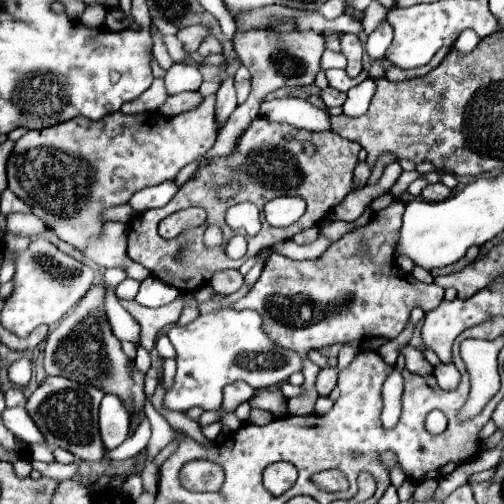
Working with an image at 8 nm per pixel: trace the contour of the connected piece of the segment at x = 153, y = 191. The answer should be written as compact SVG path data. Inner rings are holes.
M172 180L168 182L162 182L158 186L150 186L150 188L144 188L140 192L136 192L130 200L130 206L134 208L134 212L144 212L144 210L150 210L150 208L160 208L164 206L166 202L170 202L170 198L176 194L176 184Z

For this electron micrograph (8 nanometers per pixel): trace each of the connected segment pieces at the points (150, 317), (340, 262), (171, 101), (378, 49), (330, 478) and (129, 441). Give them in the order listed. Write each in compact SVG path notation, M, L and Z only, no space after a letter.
M182 294L166 304L166 306L160 306L160 308L146 308L146 306L140 306L136 300L124 300L120 302L134 318L136 322L140 324L142 328L142 346L150 352L158 340L158 334L164 326L168 324L176 324L180 314L182 314L182 304L184 304L184 298Z
M394 200L388 208L380 210L380 218L374 218L370 224L354 228L352 232L344 234L338 242L332 242L328 246L328 250L322 256L318 256L316 260L292 260L288 256L272 252L266 258L264 270L262 270L258 282L254 284L254 288L232 306L236 310L250 308L250 310L260 312L264 318L264 324L262 324L264 332L282 348L294 350L304 358L302 394L288 400L290 414L314 414L314 402L318 398L316 376L318 376L320 368L306 358L308 350L332 346L338 342L346 344L346 342L364 340L364 338L392 340L404 330L412 308L420 306L424 312L430 312L444 300L444 288L440 288L438 284L416 282L412 276L404 274L400 270L400 266L394 262L392 250L394 250L394 242L398 238L396 234L402 224L402 214L404 214L404 202Z
M180 92L176 96L168 96L166 102L158 108L158 112L164 116L174 116L174 114L194 110L200 104L202 104L202 94L200 92Z
M388 22L380 24L372 36L368 36L368 42L366 42L366 54L372 58L372 60L382 60L388 46L392 42L392 28Z
M324 470L324 472L318 472L316 476L312 476L312 482L320 488L320 490L326 490L326 492L337 492L347 489L348 482L344 474L340 470Z
M144 416L144 420L140 422L140 426L136 428L136 432L130 434L130 436L124 440L124 444L120 444L118 448L108 450L108 452L104 454L104 460L128 460L128 458L134 458L142 448L148 446L150 434L152 434L152 426L150 426L148 416Z

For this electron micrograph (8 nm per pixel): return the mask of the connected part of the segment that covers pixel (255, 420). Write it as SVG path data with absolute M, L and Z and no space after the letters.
M252 408L250 410L250 416L248 416L248 424L256 424L256 426L264 426L272 420L272 414L266 412L266 410L258 410L258 408Z

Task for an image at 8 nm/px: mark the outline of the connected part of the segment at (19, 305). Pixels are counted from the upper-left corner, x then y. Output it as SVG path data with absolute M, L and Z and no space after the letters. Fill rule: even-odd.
M34 238L24 252L16 254L14 266L14 290L4 302L2 326L14 332L16 336L28 336L40 324L58 324L60 318L68 314L90 290L94 280L94 270L90 266L60 252L46 238Z

